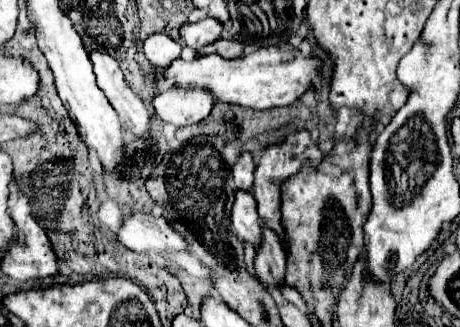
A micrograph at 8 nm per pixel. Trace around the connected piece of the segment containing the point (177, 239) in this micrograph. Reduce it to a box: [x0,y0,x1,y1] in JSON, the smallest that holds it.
[117,212,187,252]

